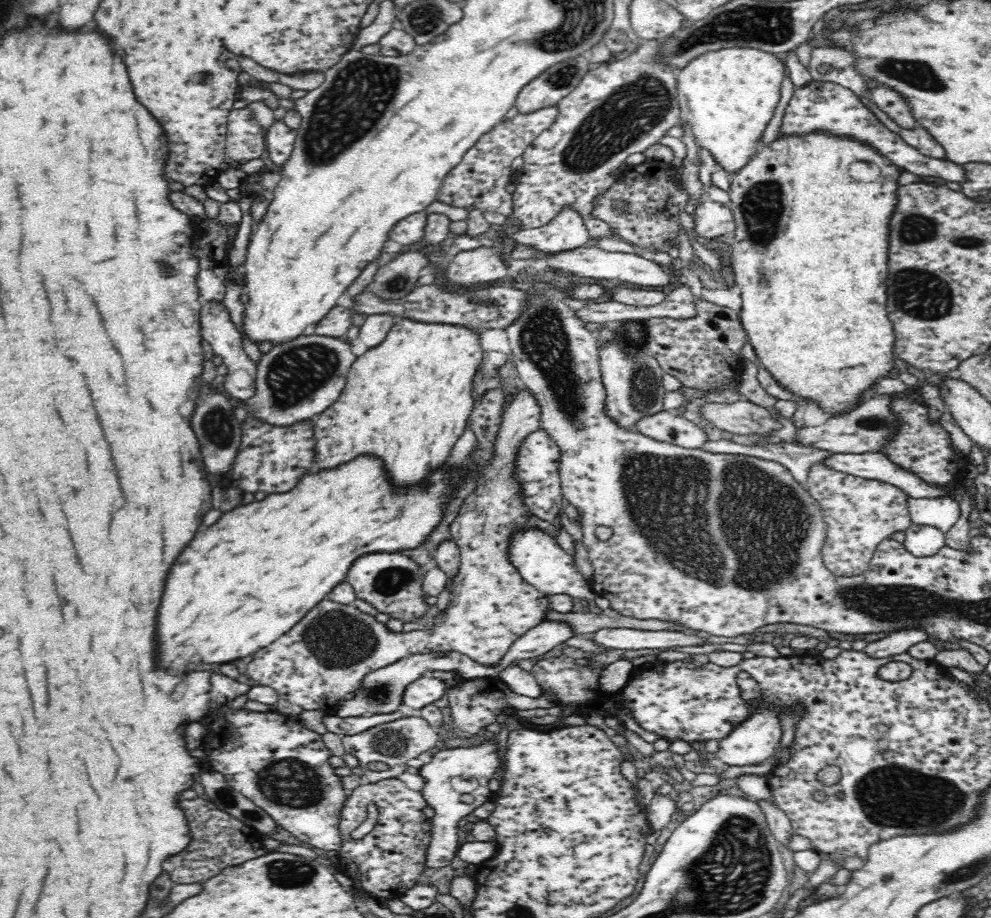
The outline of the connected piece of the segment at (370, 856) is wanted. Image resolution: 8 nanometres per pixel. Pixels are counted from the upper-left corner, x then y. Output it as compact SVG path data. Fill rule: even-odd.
M399 778L363 783L350 792L340 810L338 826L342 842L338 855L343 871L351 877L351 887L374 898L392 900L419 881L421 874L427 872L424 862L432 836L432 823L422 813L426 804L422 792L410 789ZM368 802L376 802L379 820L370 834L354 840L350 834L367 819Z

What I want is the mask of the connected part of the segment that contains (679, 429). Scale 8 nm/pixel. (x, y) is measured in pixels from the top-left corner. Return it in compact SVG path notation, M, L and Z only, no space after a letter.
M665 409L642 416L638 422L634 422L633 429L654 440L688 449L700 449L708 440L701 427L678 413Z

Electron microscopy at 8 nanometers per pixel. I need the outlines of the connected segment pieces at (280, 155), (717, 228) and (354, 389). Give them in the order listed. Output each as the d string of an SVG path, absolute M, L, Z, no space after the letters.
M275 118L273 124L265 132L268 158L272 160L272 164L282 166L290 158L296 136L296 130L287 126L282 118Z
M702 202L695 210L695 230L706 239L728 234L735 230L733 212L728 204Z
M414 319L396 321L388 331L388 335L384 341L378 346L368 349L352 363L350 370L346 374L345 387L338 400L334 404L328 405L328 408L325 408L320 414L316 414L312 418L315 440L317 440L315 444L317 455L315 456L314 464L318 468L334 468L334 466L340 466L340 464L346 464L346 462L354 460L358 454L374 454L374 456L378 456L378 458L384 460L384 468L386 468L386 472L388 472L388 476L390 476L390 480L392 480L394 486L402 486L404 488L404 486L412 486L412 484L422 484L424 478L428 478L430 474L434 474L434 470L438 470L448 460L454 442L464 432L468 414L470 414L470 410L474 406L472 382L474 382L474 376L476 376L476 372L480 368L480 362L482 362L482 351L483 348L480 345L479 335L476 330L470 329L470 327L416 322Z

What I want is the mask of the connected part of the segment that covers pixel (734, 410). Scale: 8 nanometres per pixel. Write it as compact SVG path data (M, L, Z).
M744 398L732 403L705 402L697 411L712 425L736 434L770 436L772 430L781 428L777 418L770 416L767 408Z

